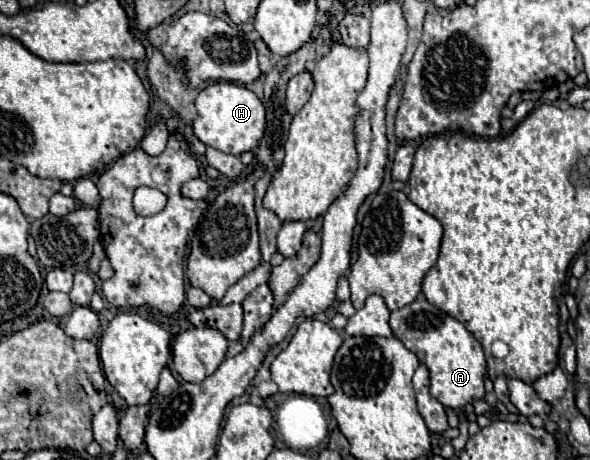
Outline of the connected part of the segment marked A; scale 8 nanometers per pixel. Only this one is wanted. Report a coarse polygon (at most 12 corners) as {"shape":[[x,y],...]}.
{"shape":[[427,303],[393,311],[395,337],[427,365],[439,403],[485,397],[481,343]]}

